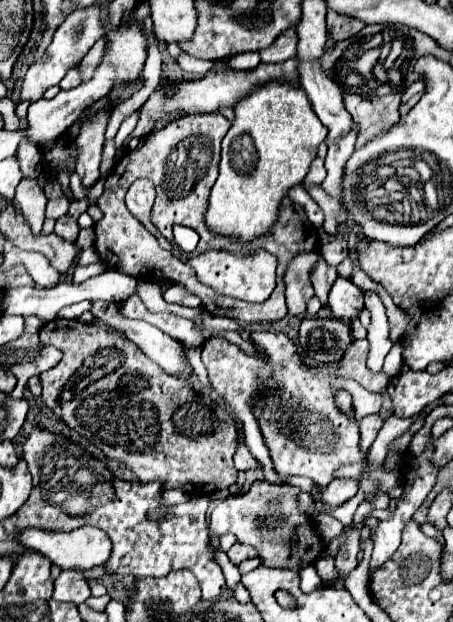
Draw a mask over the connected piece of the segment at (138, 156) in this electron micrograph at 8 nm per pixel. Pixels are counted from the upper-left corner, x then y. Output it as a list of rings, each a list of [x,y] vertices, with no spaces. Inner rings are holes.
[[[198,114],[198,116],[182,116],[172,122],[168,122],[164,128],[146,134],[140,138],[140,144],[136,150],[126,152],[112,174],[104,182],[104,194],[98,198],[96,206],[102,210],[102,220],[94,224],[96,228],[96,242],[94,248],[100,256],[100,260],[108,268],[118,268],[120,272],[126,272],[128,276],[142,276],[146,282],[154,284],[178,284],[188,294],[194,294],[202,300],[202,306],[208,308],[208,288],[198,286],[196,274],[190,266],[182,264],[182,260],[174,260],[170,252],[160,248],[154,234],[150,234],[142,222],[130,214],[130,210],[124,206],[124,194],[128,192],[130,184],[136,178],[148,178],[154,182],[158,190],[156,206],[152,208],[152,218],[156,220],[156,226],[160,228],[162,236],[174,244],[172,238],[172,226],[190,226],[200,234],[200,242],[194,252],[188,252],[186,256],[198,256],[200,252],[206,252],[206,248],[226,248],[234,250],[232,244],[220,236],[214,236],[208,232],[204,224],[204,212],[208,206],[208,194],[216,182],[218,176],[218,158],[220,158],[220,142],[226,136],[230,128],[230,122],[222,114]],[[110,252],[118,260],[110,260]]]

